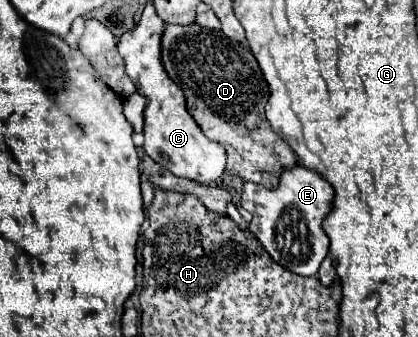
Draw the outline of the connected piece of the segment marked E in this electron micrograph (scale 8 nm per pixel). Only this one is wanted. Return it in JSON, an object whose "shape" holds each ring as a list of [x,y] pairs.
{"shape":[[[293,165],[281,173],[277,189],[245,183],[241,207],[253,215],[249,227],[275,263],[281,263],[281,267],[295,275],[315,277],[319,265],[329,253],[329,239],[321,229],[321,221],[331,211],[331,197],[333,187],[317,171]]]}

